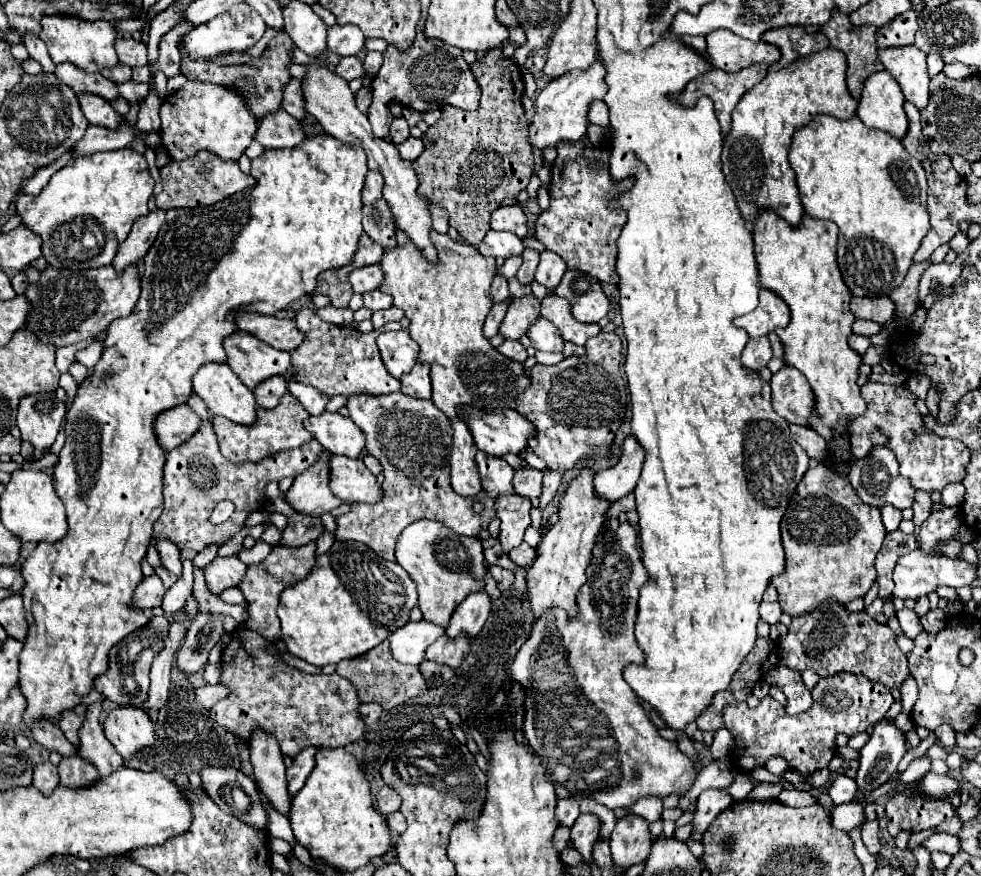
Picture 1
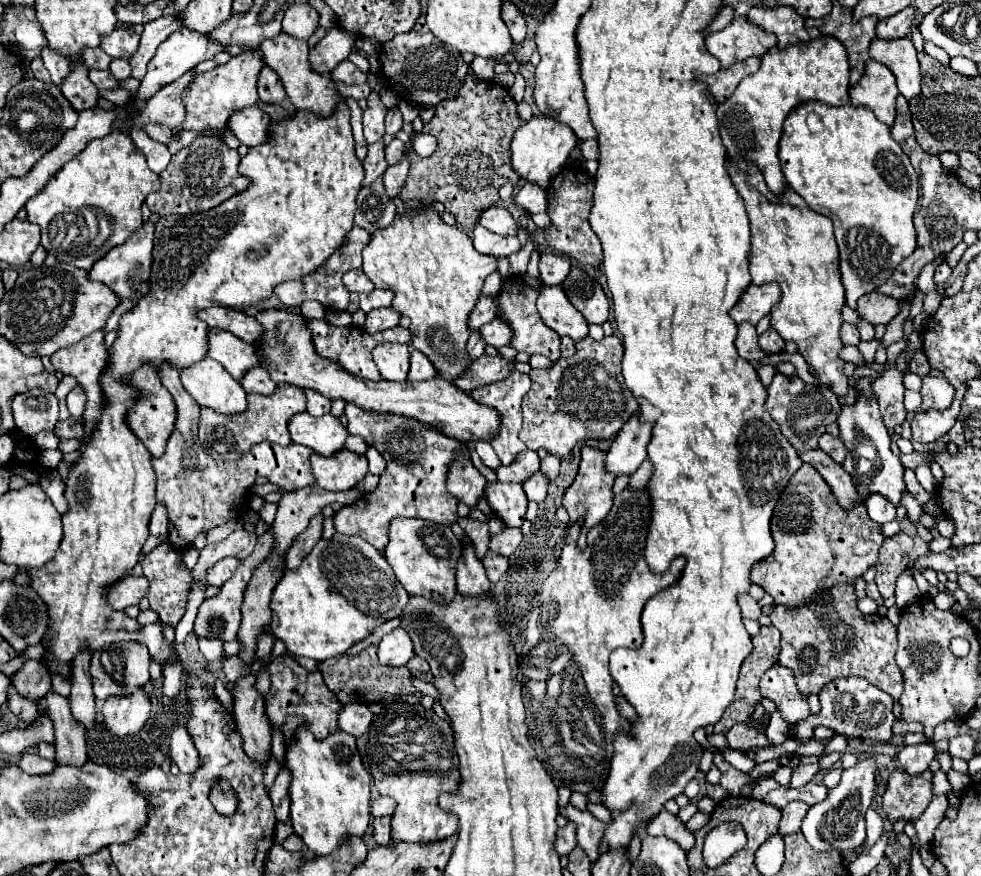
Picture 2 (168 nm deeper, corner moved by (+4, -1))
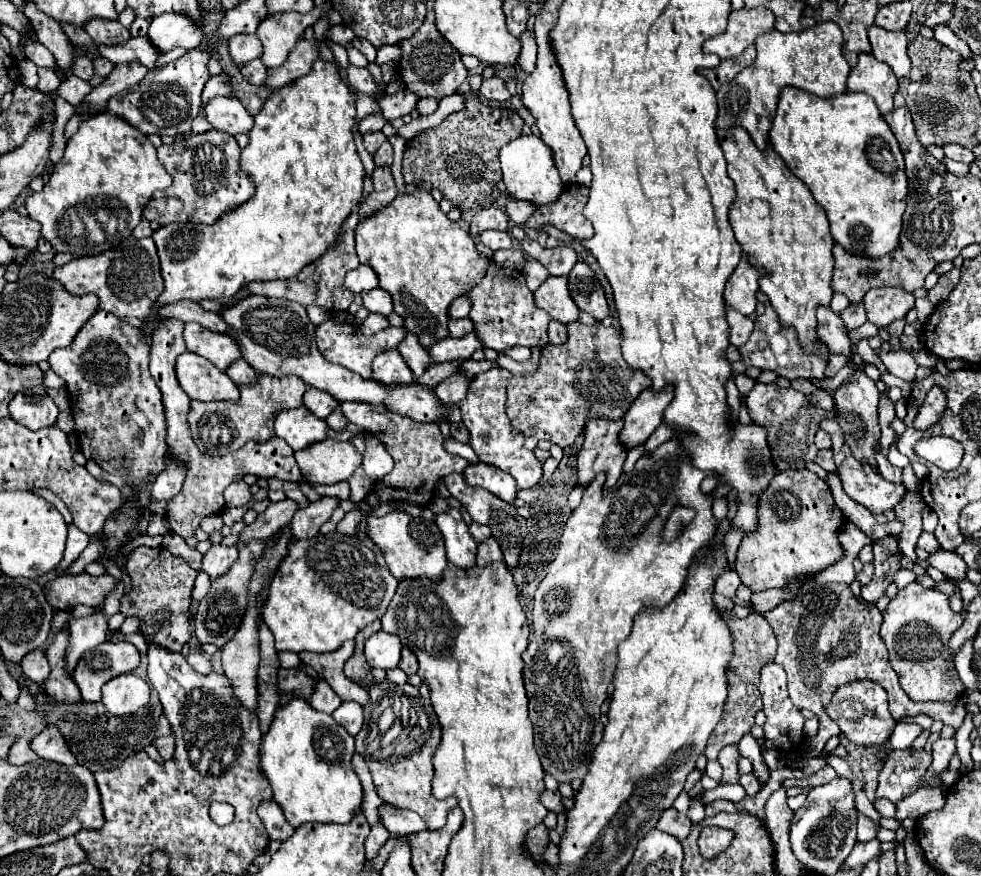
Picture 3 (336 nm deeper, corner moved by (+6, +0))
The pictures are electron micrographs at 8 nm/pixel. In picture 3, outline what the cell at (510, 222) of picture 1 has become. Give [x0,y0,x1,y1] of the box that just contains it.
[469,207,508,260]

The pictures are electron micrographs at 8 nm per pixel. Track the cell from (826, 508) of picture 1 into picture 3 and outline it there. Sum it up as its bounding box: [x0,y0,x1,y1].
[734,469,844,591]

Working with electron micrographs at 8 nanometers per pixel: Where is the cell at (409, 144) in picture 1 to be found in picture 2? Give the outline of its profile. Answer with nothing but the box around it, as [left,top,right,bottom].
[386,138,404,166]

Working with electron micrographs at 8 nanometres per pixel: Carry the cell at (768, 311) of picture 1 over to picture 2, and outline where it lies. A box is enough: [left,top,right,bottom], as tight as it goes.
[730,282,780,324]

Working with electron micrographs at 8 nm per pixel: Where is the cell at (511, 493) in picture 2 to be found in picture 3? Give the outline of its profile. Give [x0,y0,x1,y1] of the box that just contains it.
[464,463,518,503]

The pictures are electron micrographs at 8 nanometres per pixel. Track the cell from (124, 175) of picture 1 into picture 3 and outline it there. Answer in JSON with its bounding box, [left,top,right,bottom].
[24,113,172,257]

